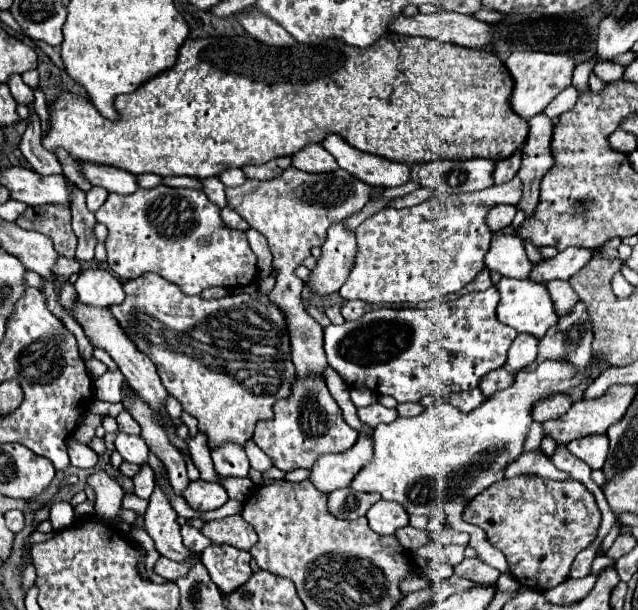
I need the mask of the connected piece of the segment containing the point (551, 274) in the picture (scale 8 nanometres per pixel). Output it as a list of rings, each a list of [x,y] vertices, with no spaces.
[[[567,248],[559,252],[555,258],[541,260],[533,264],[529,278],[531,282],[549,282],[549,280],[569,280],[587,260],[593,256],[593,250],[587,248]]]

